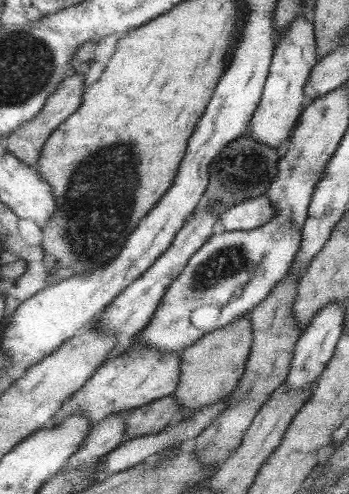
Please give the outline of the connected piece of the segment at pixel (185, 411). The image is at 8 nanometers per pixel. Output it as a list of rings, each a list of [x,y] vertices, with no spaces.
[[[247,313],[222,328],[203,334],[192,345],[182,348],[178,352],[179,379],[172,392],[175,401],[179,404],[179,412],[175,419],[182,419],[191,412],[229,394],[244,372],[251,344],[251,326]]]

